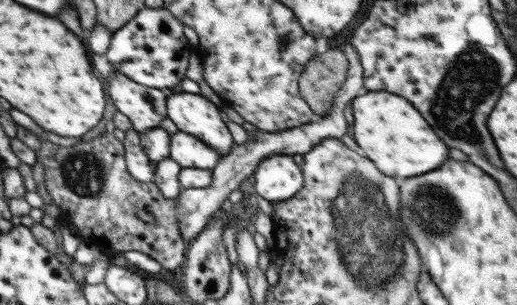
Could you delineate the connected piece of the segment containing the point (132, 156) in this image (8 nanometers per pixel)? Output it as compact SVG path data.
M128 129L123 145L129 175L139 182L152 182L158 163L149 159L141 148L140 133L136 129Z

